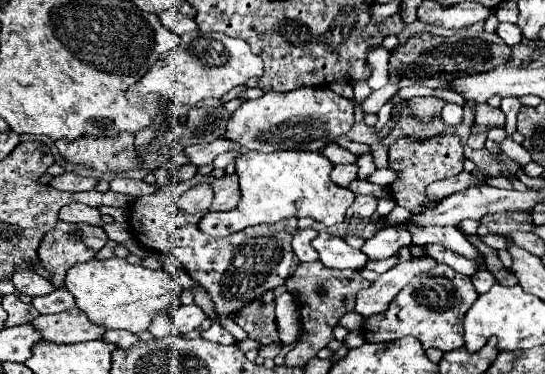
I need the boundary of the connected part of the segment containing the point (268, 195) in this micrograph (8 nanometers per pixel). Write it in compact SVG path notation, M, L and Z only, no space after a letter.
M244 153L236 159L236 173L240 177L240 203L232 211L206 213L200 229L208 235L226 237L240 229L260 223L278 223L290 217L312 217L326 227L342 223L346 209L354 203L354 193L332 185L330 169L334 165L322 153Z

